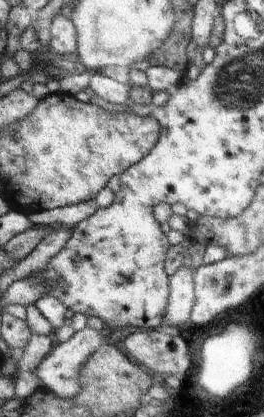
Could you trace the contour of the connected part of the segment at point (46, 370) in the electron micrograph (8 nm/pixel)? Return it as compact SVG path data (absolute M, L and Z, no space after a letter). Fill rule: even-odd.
M86 326L83 330L74 333L67 342L57 343L46 359L36 367L36 377L42 381L43 386L53 391L58 397L71 400L80 393L80 369L82 365L102 347L104 342L112 341L110 333L105 329L96 331Z

